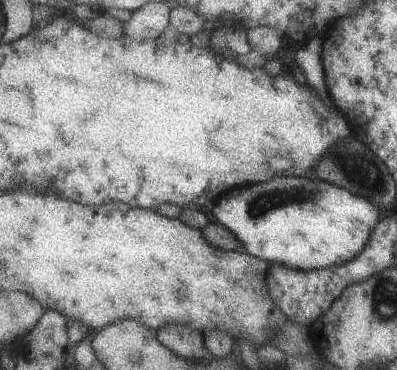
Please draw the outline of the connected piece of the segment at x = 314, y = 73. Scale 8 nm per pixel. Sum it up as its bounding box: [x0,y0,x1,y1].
[296,37,332,105]

